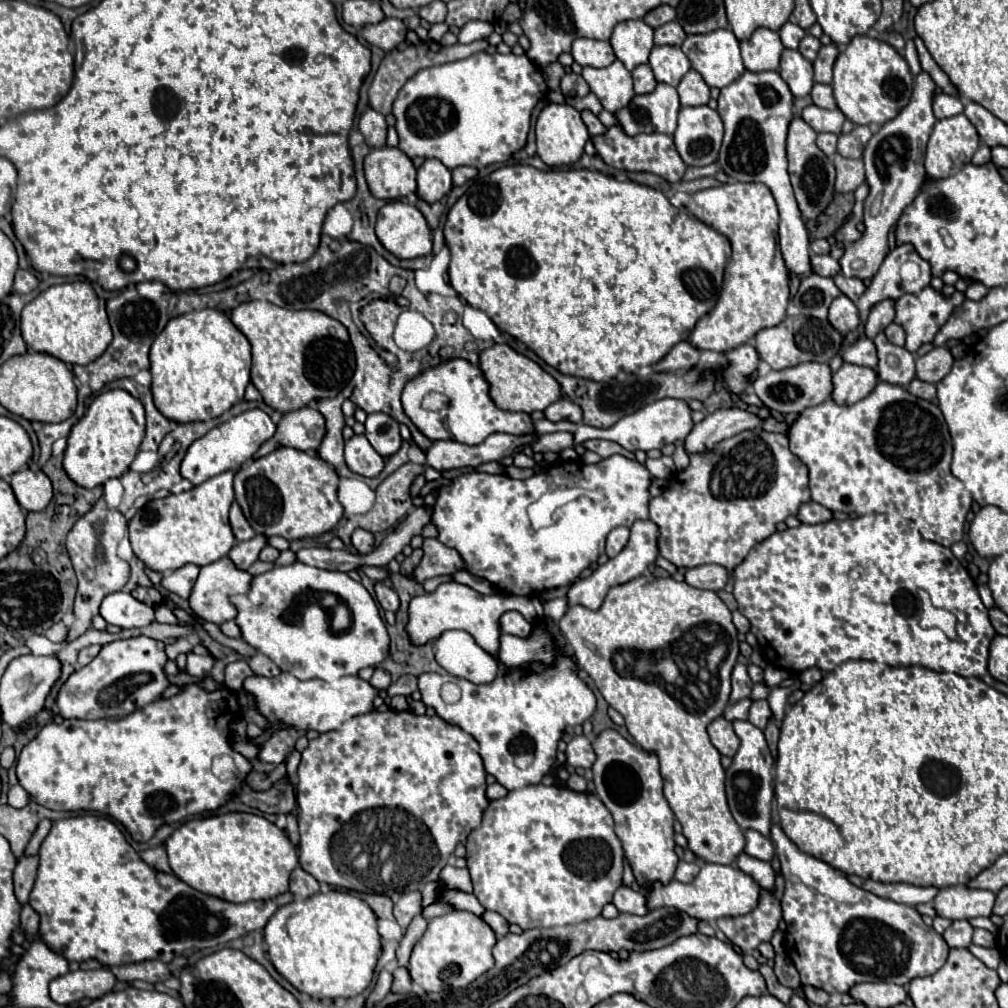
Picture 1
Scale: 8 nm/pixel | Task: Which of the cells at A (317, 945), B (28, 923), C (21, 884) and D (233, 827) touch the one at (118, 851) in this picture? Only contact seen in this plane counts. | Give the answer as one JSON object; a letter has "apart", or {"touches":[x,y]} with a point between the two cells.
{"A":{"touches":[270,918]},"B":{"touches":[37,914]},"C":{"touches":[35,877]},"D":{"touches":[216,896]}}

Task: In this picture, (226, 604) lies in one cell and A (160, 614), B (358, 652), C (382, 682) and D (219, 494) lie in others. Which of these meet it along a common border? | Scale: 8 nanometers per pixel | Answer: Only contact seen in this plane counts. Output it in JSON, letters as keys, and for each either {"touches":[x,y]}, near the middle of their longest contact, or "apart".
{"A":"apart","B":{"touches":[240,594]},"C":"apart","D":{"touches":[213,561]}}

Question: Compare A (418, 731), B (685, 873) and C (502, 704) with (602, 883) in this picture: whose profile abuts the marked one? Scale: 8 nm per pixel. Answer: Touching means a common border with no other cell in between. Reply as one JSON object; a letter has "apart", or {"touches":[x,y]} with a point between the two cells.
{"A":{"touches":[480,824]},"B":"apart","C":{"touches":[525,786]}}

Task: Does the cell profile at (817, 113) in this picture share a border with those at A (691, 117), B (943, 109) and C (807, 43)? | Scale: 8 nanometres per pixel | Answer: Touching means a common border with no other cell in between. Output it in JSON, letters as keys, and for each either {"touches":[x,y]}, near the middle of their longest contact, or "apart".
{"A":"apart","B":"apart","C":"apart"}

